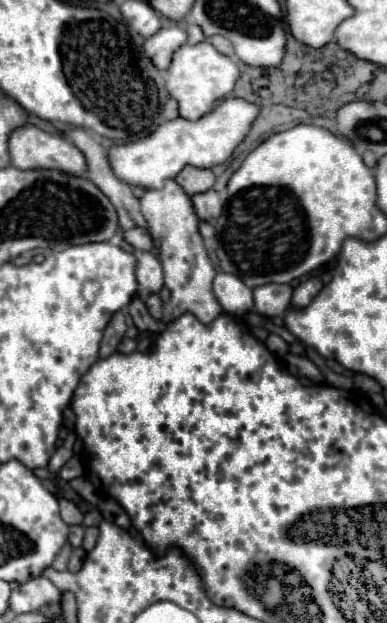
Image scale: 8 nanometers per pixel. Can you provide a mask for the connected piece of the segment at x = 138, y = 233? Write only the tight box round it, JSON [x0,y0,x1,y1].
[121,227,151,251]

